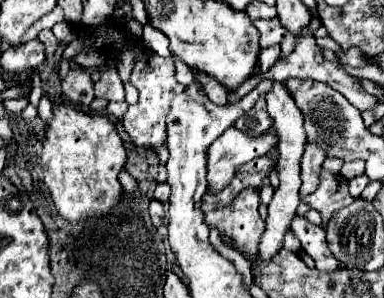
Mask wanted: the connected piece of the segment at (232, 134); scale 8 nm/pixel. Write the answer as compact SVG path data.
M236 127L226 129L218 141L210 145L207 153L207 191L217 194L223 190L234 177L234 169L252 161L254 157L266 155L278 143L276 131L262 137L246 137Z

